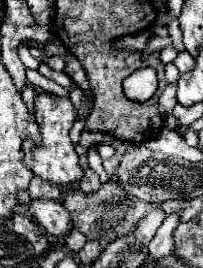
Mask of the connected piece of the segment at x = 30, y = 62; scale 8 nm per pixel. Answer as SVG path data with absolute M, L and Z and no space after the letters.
M18 45L18 55L28 69L37 70L40 63L28 51L26 46Z

